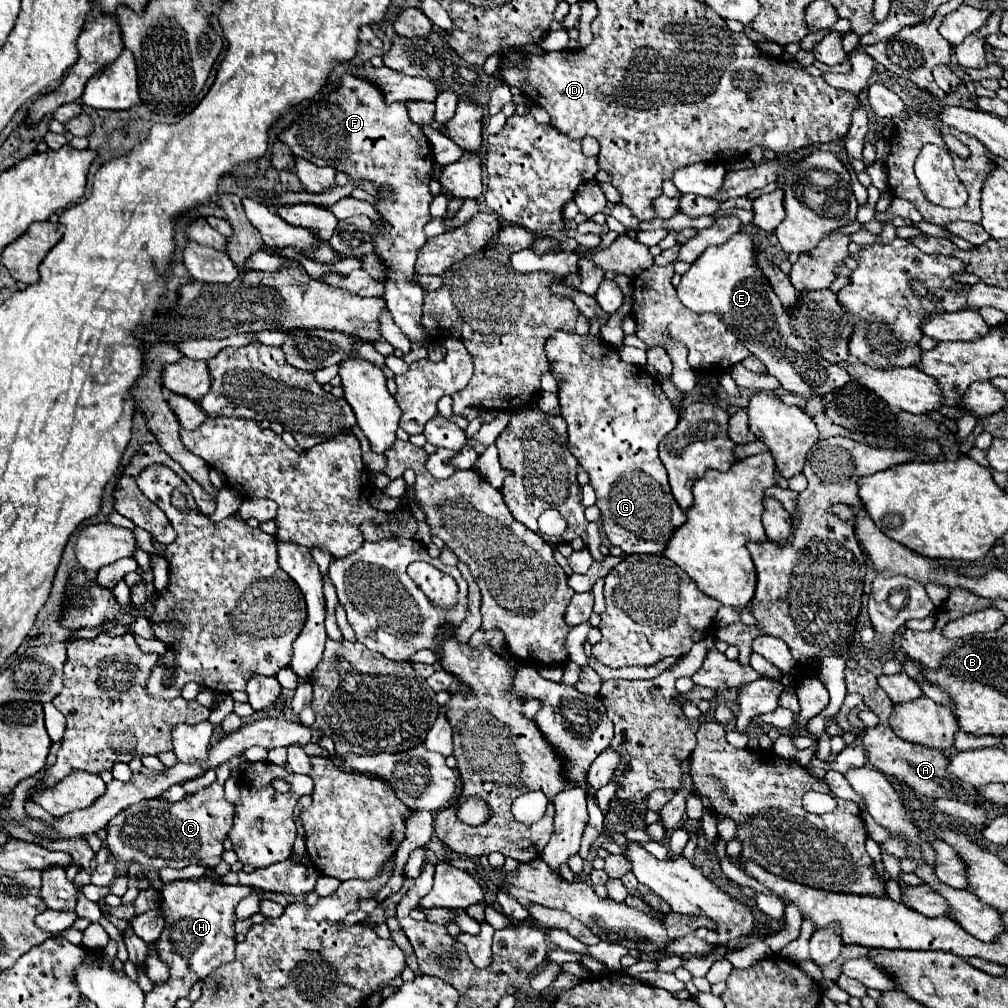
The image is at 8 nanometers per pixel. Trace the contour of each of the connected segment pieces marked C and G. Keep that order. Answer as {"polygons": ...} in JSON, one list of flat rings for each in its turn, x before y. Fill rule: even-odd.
{"polygons":[[[241,756,231,758,231,762,221,764,216,771,216,780,207,788,199,790,193,796,169,806,161,800,143,800,121,810,107,824,107,848,113,858,125,864,137,860,143,868,161,870,161,868,185,868,189,864,203,864,215,868,221,862,223,842,233,826,235,810,225,800,224,784,230,777,233,767,238,767]],[[557,330,557,334,545,342,545,356,551,364,551,372,557,376,561,416,569,428,569,450,589,472,589,482,597,494,595,504,601,510,603,530,609,542,627,554,663,554,673,532,687,520,671,494,665,466,661,466,657,450,661,438,677,426,679,412,671,406,659,382,645,368,623,362,617,348,603,342,601,336,581,336]]]}

